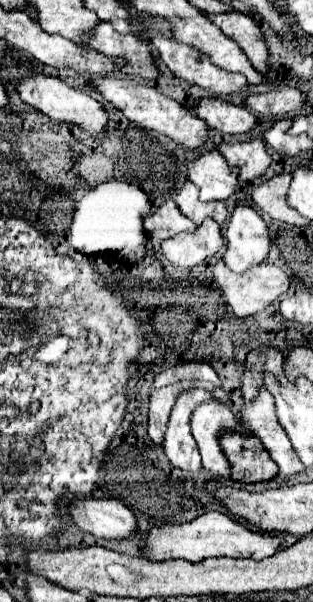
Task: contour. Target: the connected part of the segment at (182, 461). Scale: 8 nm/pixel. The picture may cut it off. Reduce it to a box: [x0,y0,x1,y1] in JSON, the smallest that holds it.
[163,388,213,472]

